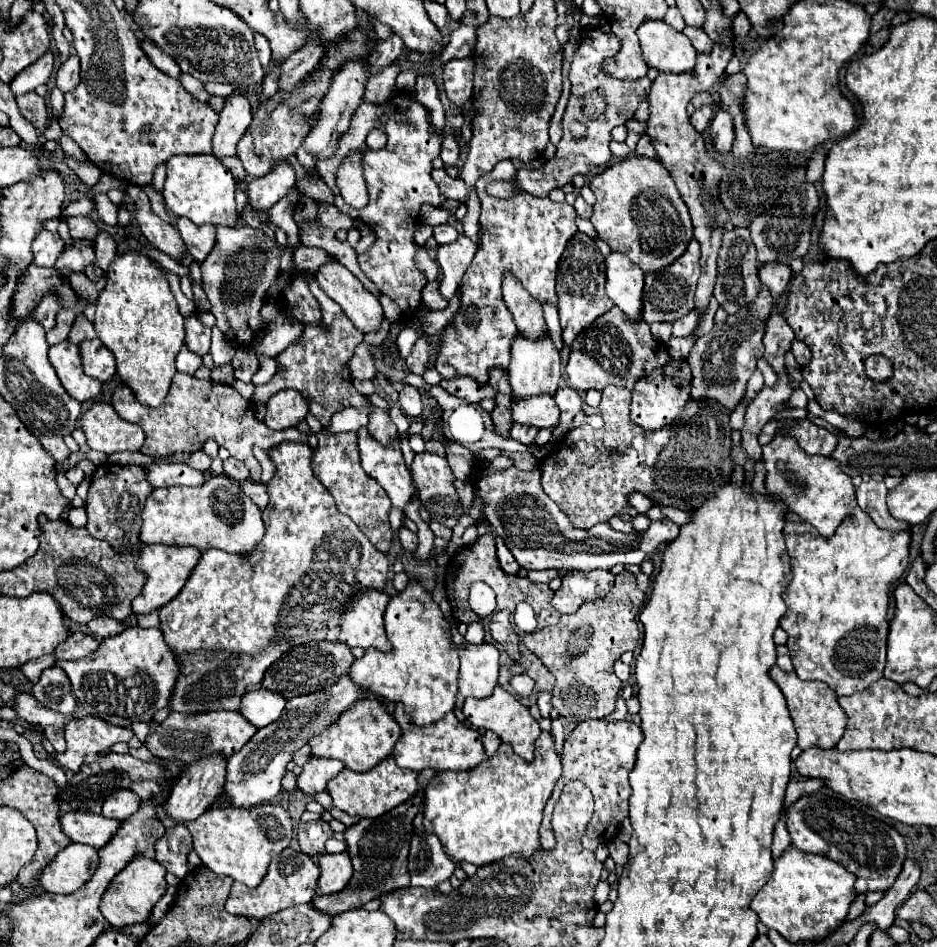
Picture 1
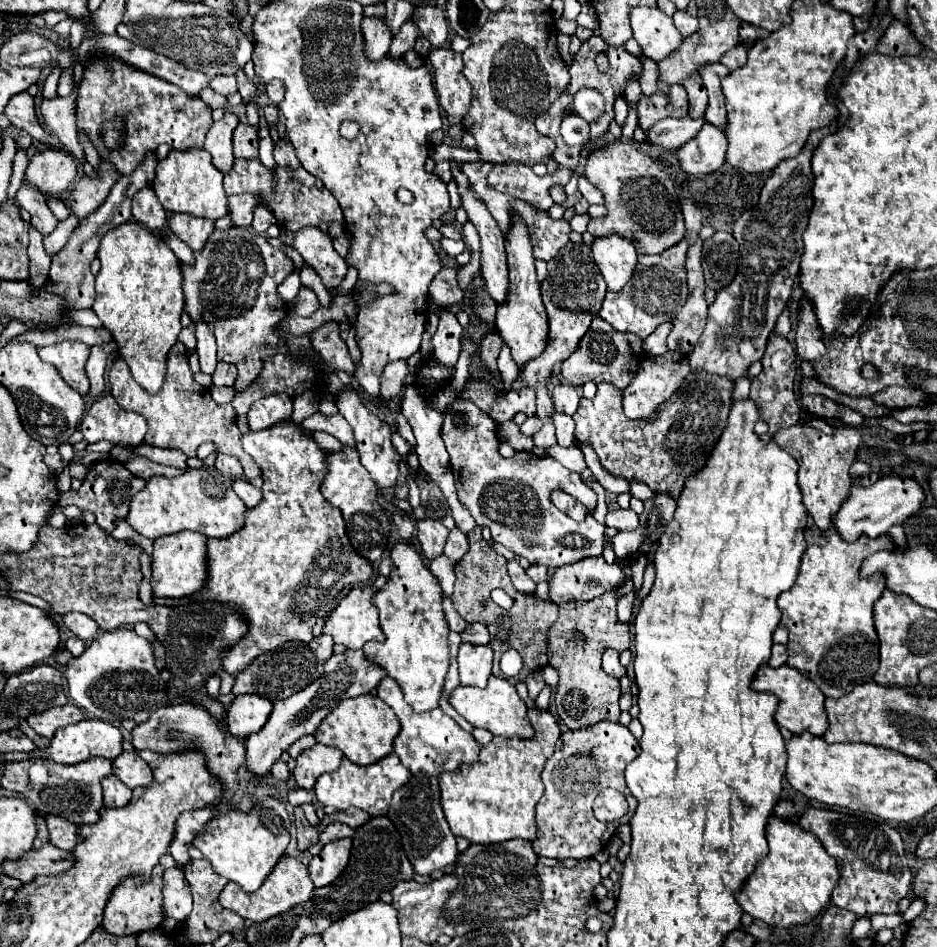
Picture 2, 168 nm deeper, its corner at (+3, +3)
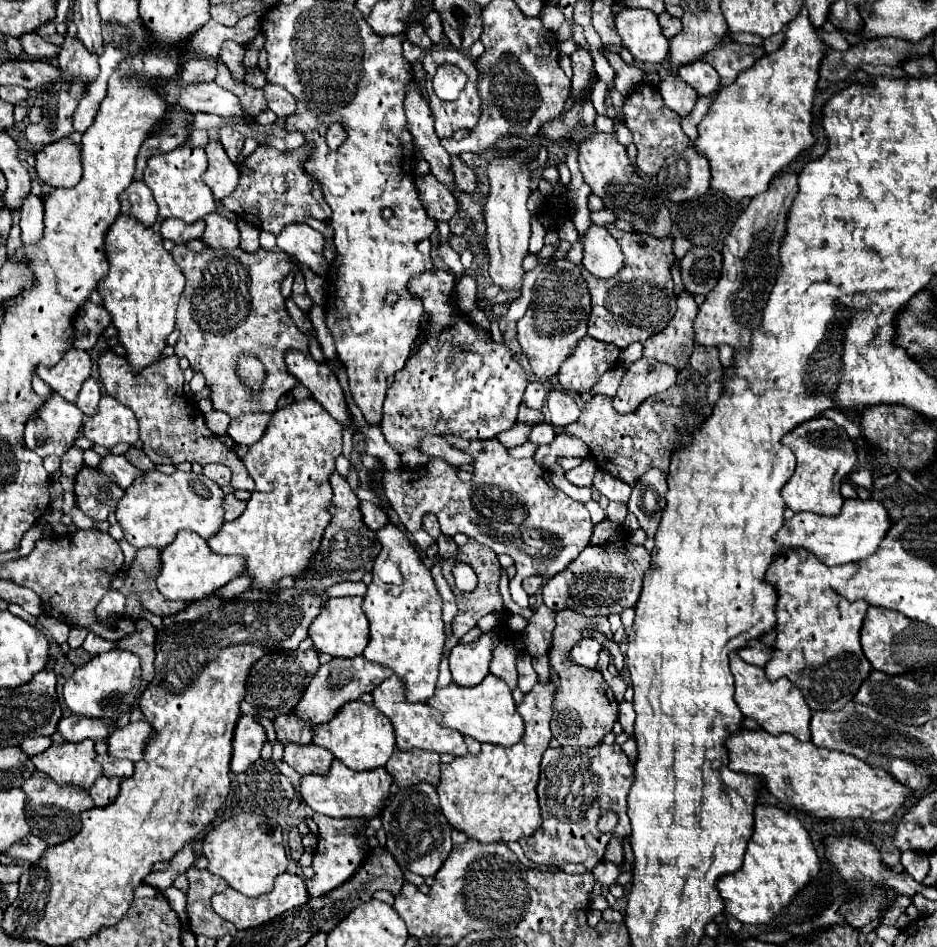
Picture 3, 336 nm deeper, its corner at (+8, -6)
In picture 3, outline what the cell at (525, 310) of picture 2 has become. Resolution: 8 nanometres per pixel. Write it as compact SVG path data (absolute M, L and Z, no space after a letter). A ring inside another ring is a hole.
M517 155L509 159L493 159L487 167L491 191L485 205L485 223L489 229L489 237L485 239L489 253L489 275L501 291L521 293L523 289L523 259L529 255L529 237L531 237L531 213L527 209L527 199L531 193L529 187L529 171L527 171L527 155Z

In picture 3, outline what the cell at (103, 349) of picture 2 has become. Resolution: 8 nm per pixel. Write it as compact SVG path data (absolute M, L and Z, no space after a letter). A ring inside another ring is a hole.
M89 377L89 379L83 383L75 405L77 405L85 415L93 415L93 413L97 413L99 399L101 399L101 389L99 389L97 381L95 381L93 377Z

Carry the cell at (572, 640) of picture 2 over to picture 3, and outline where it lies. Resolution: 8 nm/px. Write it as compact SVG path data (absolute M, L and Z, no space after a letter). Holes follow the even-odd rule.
M571 609L559 611L555 621L557 621L557 625L553 629L551 649L547 653L549 665L559 677L559 687L557 687L555 701L553 701L551 731L553 731L553 737L559 741L559 745L563 745L563 747L565 745L595 747L613 729L613 723L617 721L617 715L619 715L619 703L599 671L583 667L569 657L571 657L571 649L575 647L575 641L587 639L583 635L585 627L591 627L599 633L605 633L605 631L609 631L609 621L607 621L607 617L601 617L601 615L585 617L577 611L571 611Z

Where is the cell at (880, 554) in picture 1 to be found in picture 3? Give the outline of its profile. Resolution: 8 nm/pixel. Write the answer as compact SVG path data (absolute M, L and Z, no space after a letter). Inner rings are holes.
M801 547L789 549L769 569L769 583L779 591L775 605L777 641L773 661L765 667L769 679L787 677L797 685L805 701L815 711L837 711L851 701L861 683L871 673L871 663L861 649L861 625L869 603L847 601L835 591L837 583L849 581L859 571L859 563L829 567Z

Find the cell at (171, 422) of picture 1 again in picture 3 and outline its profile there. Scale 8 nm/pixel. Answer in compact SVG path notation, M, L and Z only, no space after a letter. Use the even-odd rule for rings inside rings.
M105 351L99 359L99 375L101 381L111 397L115 397L119 403L129 407L137 421L143 441L143 453L155 463L169 463L179 465L183 461L189 463L221 463L227 465L233 473L231 487L233 489L247 489L253 491L255 483L251 475L247 473L243 461L237 457L237 453L219 441L215 433L211 433L205 415L197 407L197 401L191 397L185 397L183 393L183 371L179 367L179 357L171 355L165 357L141 371L141 375L131 373L131 367L125 357L115 355L113 351Z

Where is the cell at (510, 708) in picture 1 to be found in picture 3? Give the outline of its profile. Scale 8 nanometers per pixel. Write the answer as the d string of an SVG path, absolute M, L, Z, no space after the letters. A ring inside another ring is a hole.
M487 675L481 685L475 689L465 689L457 685L449 685L445 689L435 689L435 695L429 699L429 705L443 713L443 725L459 731L461 735L469 735L479 743L493 743L501 747L511 747L521 741L523 717L517 713L515 701L511 697L511 689L507 683L495 675Z

